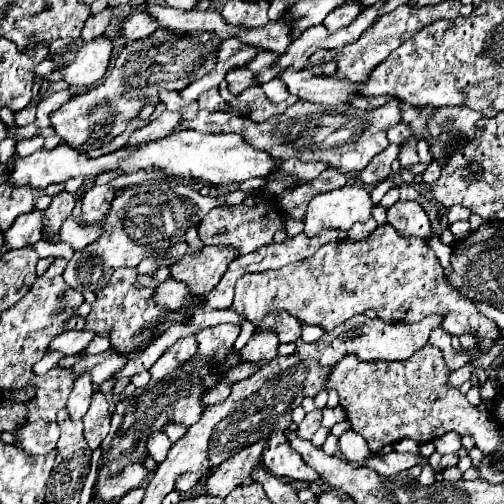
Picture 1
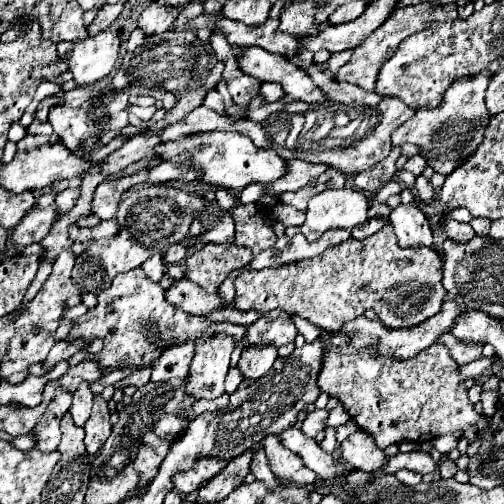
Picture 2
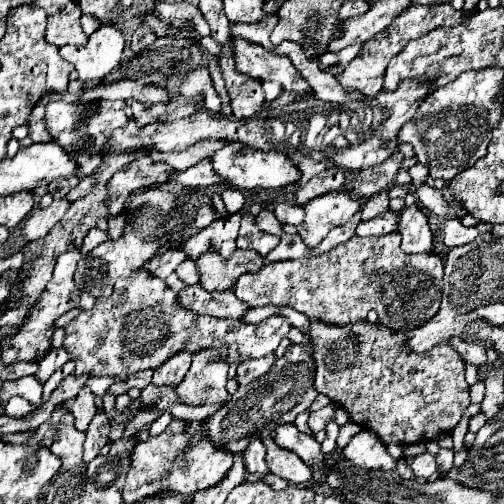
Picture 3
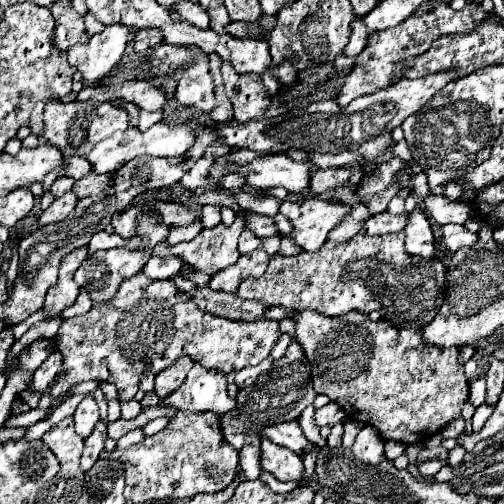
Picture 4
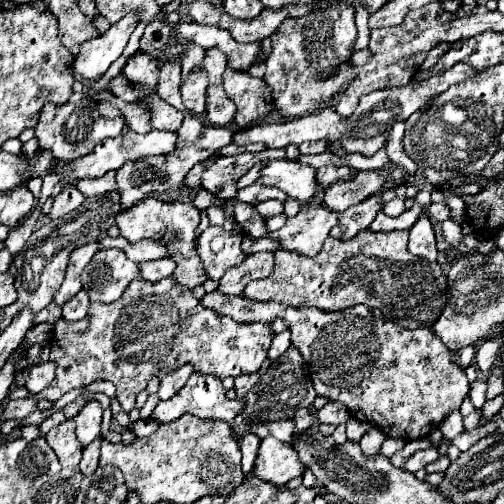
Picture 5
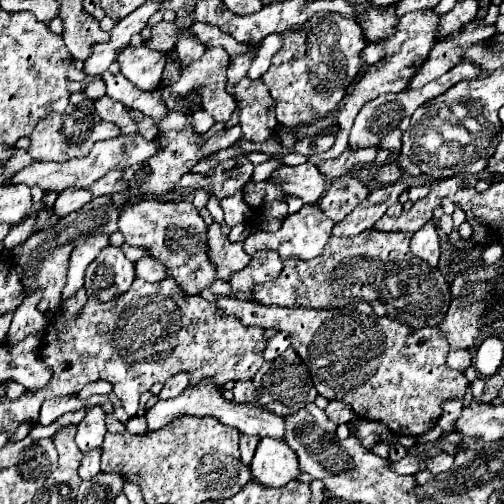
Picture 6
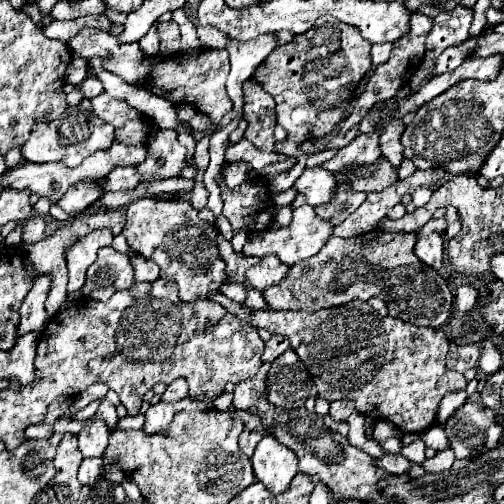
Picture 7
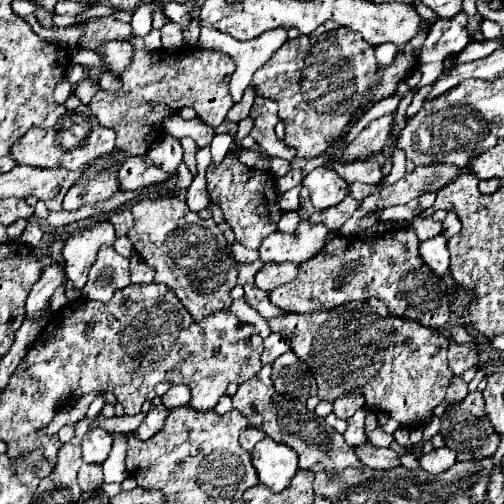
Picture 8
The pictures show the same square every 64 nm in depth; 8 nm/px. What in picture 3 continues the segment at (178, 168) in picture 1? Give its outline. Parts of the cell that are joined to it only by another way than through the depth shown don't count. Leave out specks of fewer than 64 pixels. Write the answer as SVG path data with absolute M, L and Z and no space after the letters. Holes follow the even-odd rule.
M224 144L214 156L212 164L218 176L222 176L226 182L230 182L232 188L238 190L252 190L252 188L262 188L262 190L276 190L276 188L286 188L296 184L302 178L302 172L294 166L294 162L282 154L282 152L256 152L254 148L244 148L244 144Z

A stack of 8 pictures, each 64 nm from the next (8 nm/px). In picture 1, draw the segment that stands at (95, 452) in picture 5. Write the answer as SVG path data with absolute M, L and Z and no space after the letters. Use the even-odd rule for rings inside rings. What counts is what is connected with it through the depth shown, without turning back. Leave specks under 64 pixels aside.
M100 390L94 392L90 410L86 412L82 422L84 422L84 436L88 442L88 448L96 450L110 432L110 410L108 410L108 402Z

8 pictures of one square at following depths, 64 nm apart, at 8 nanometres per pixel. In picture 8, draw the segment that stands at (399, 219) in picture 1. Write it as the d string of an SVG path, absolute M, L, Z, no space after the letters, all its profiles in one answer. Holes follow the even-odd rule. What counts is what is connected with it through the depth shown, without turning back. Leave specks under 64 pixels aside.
M442 234L422 242L420 244L420 256L432 268L432 272L436 276L444 276L448 272L450 252L448 252L448 246L446 246L446 238Z

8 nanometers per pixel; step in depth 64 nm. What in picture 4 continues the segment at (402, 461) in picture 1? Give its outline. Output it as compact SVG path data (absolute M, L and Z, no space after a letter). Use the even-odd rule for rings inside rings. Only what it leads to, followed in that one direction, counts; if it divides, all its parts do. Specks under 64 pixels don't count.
M428 460L428 462L418 466L418 472L422 476L434 476L442 466L446 466L446 462L442 462L442 460Z

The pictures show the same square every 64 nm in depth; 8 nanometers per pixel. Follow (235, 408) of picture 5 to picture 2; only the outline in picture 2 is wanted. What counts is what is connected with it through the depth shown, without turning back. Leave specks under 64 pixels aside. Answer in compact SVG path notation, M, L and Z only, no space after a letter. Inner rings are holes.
M218 336L216 340L196 340L196 354L186 380L186 394L196 400L214 400L222 396L232 350L234 344L228 336Z

